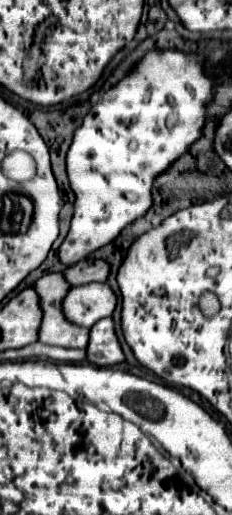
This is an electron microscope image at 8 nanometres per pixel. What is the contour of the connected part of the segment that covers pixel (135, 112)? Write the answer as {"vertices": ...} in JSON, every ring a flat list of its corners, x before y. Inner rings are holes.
{"vertices":[[177,50,149,52,133,72,115,84,103,98,89,110,79,130,75,130,73,144,67,154,67,174,71,190,75,192,75,214,71,230,59,246,59,262,71,266,87,258,93,250,111,242,129,222,141,218,151,206,151,184,157,174,169,168,189,144,199,138,205,122,205,104,213,92,213,80,203,72,203,58,183,54]]}

